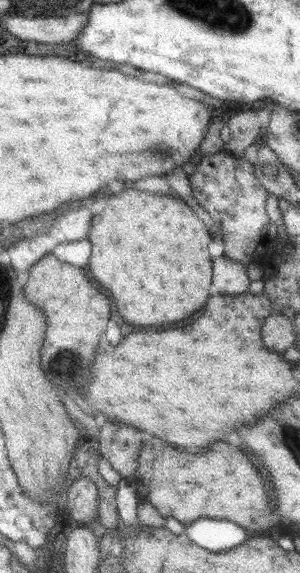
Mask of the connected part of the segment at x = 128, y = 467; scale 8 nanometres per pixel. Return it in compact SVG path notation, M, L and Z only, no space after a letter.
M104 422L101 426L102 428L99 428L98 453L106 458L121 477L133 478L138 464L137 456L145 436L126 424Z

